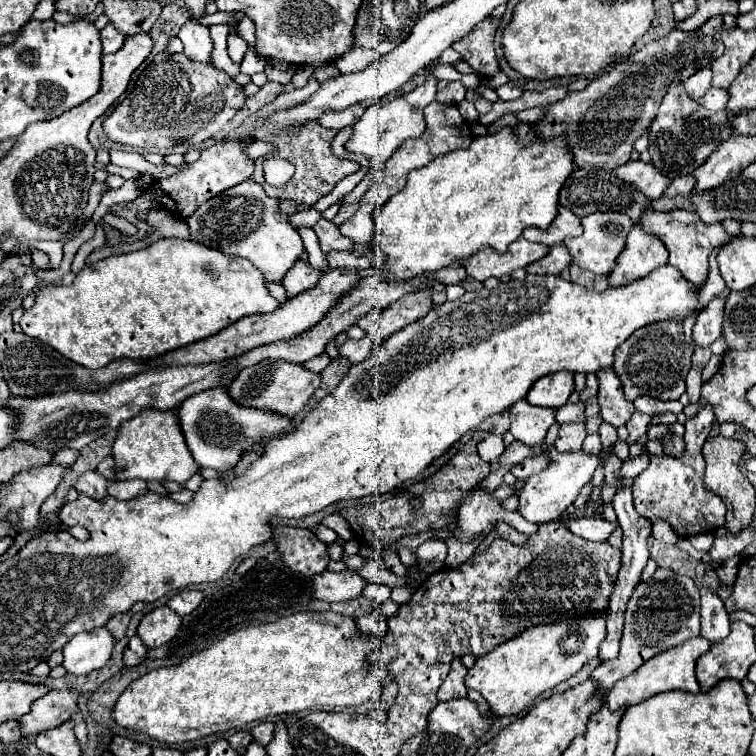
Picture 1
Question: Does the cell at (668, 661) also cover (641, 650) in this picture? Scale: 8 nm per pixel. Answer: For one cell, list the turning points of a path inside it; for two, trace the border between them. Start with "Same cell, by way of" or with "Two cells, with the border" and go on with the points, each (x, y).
Two cells, with the border (637, 670), (643, 667), (643, 664), (646, 664), (647, 660), (650, 660), (653, 656), (658, 656), (661, 652), (666, 652), (669, 648), (679, 645)

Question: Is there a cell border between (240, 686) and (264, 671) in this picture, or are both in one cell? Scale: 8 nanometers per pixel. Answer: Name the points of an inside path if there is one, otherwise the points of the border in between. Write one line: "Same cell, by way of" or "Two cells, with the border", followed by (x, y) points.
Same cell, by way of (251, 674)

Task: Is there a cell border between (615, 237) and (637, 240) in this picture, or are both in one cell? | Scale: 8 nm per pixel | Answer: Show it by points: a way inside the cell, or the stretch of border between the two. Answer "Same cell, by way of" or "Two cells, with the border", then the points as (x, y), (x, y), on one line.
Two cells, with the border (608, 275), (618, 264), (617, 260), (625, 249), (627, 236), (634, 223)

